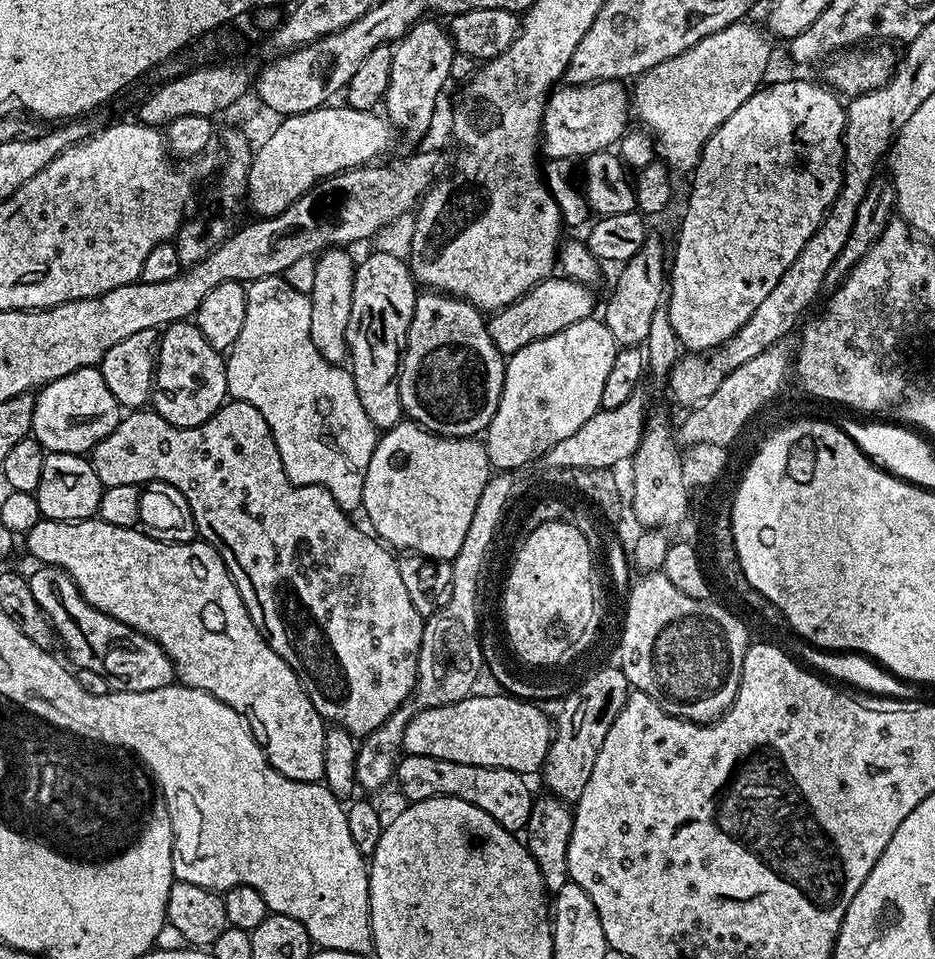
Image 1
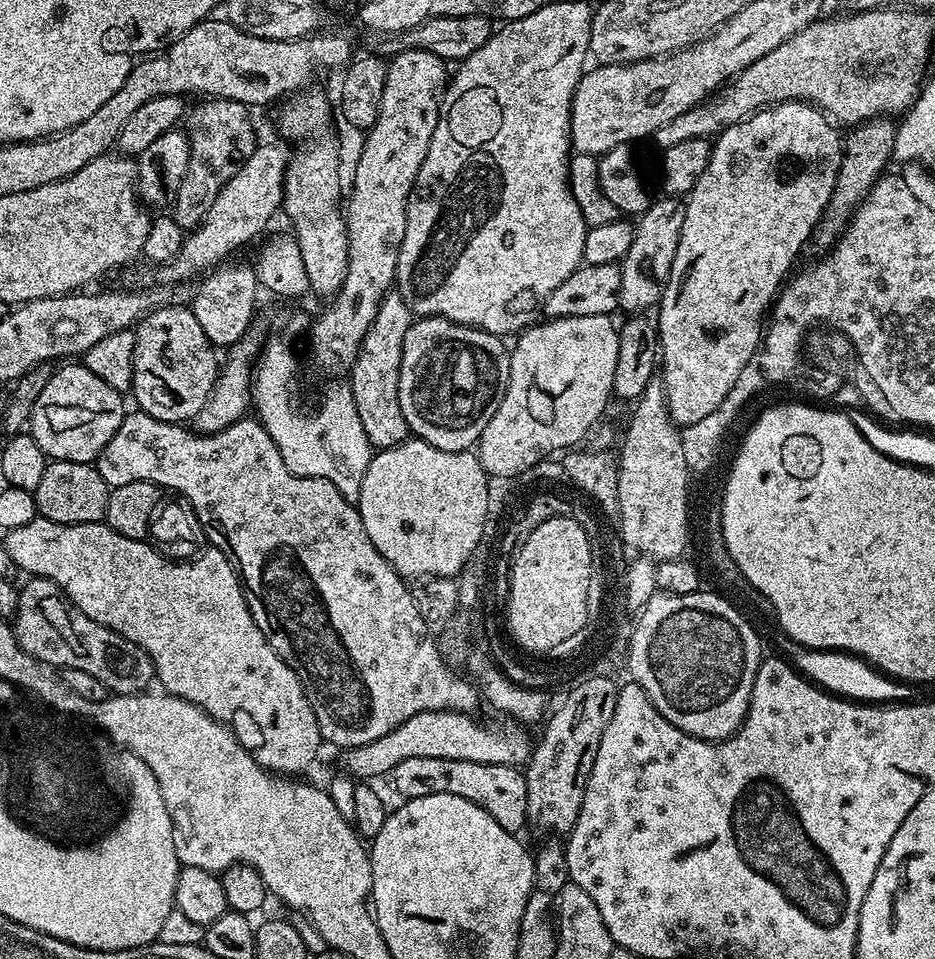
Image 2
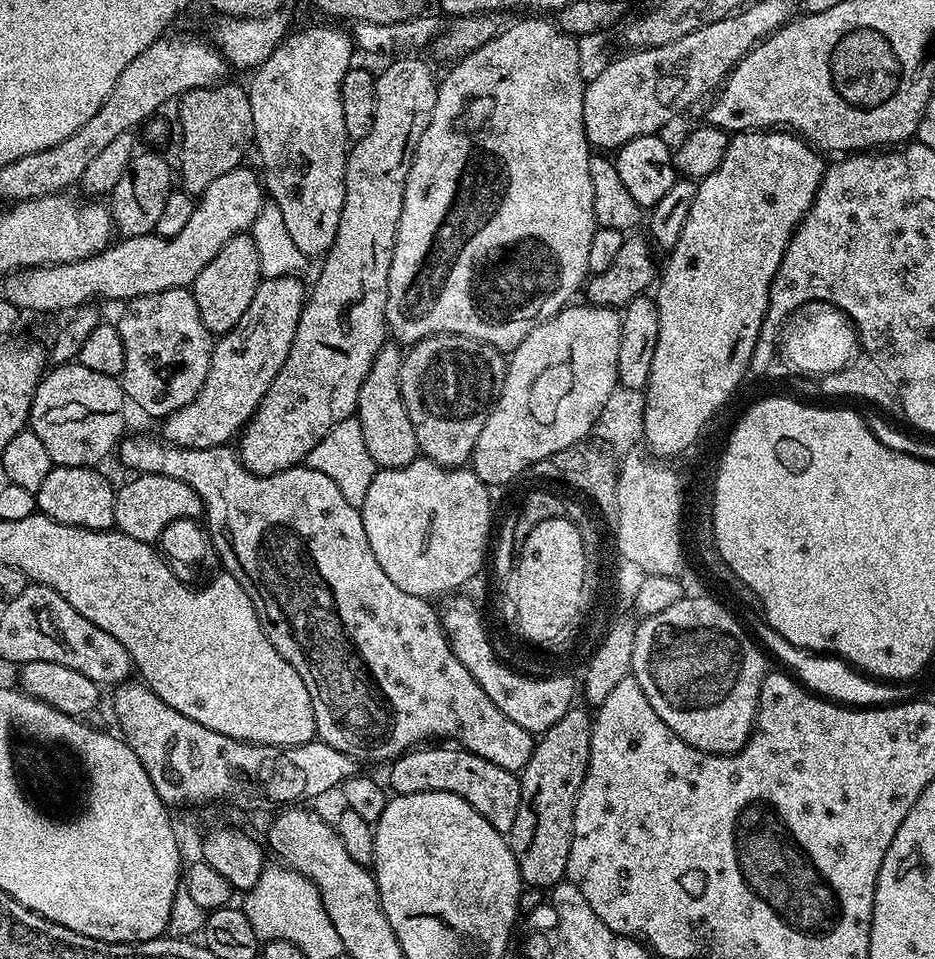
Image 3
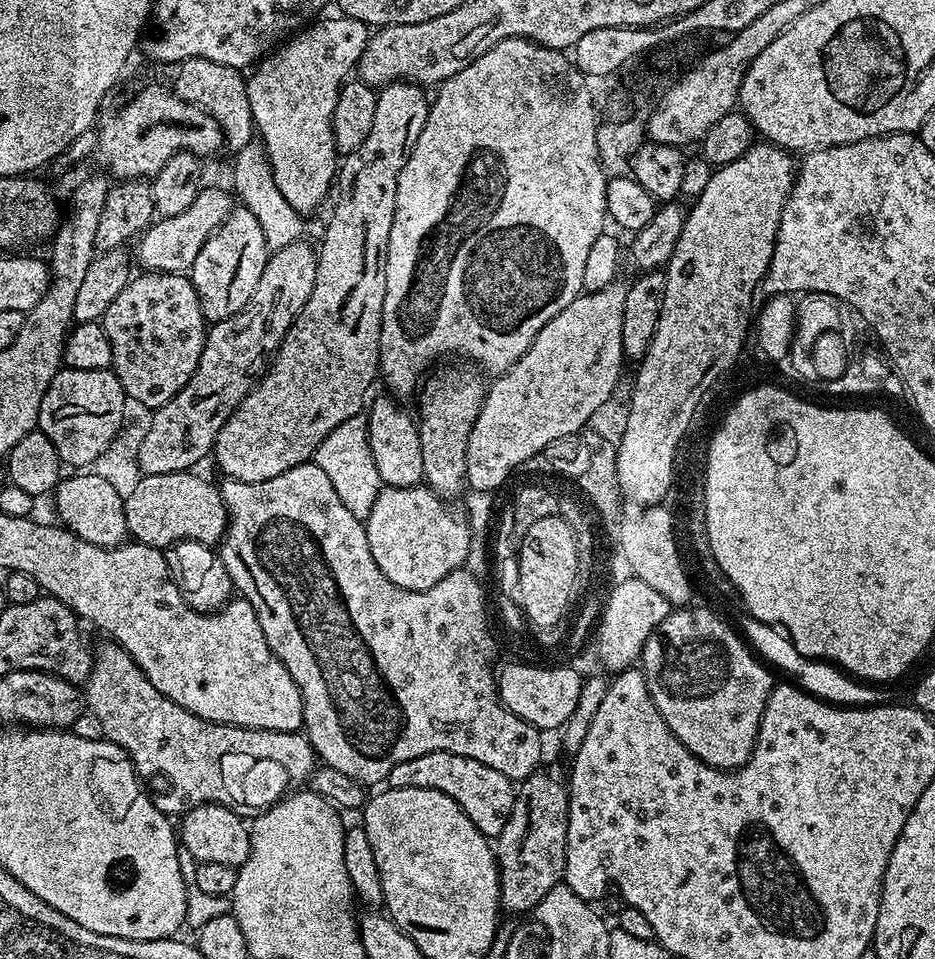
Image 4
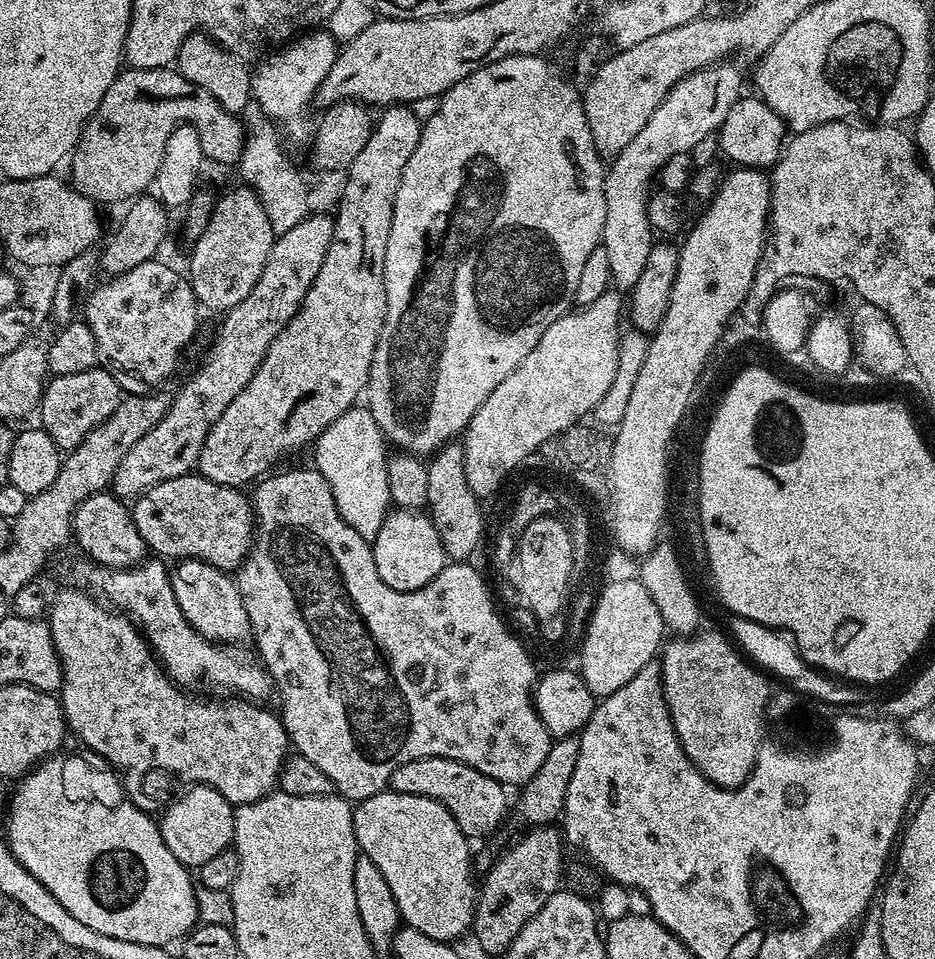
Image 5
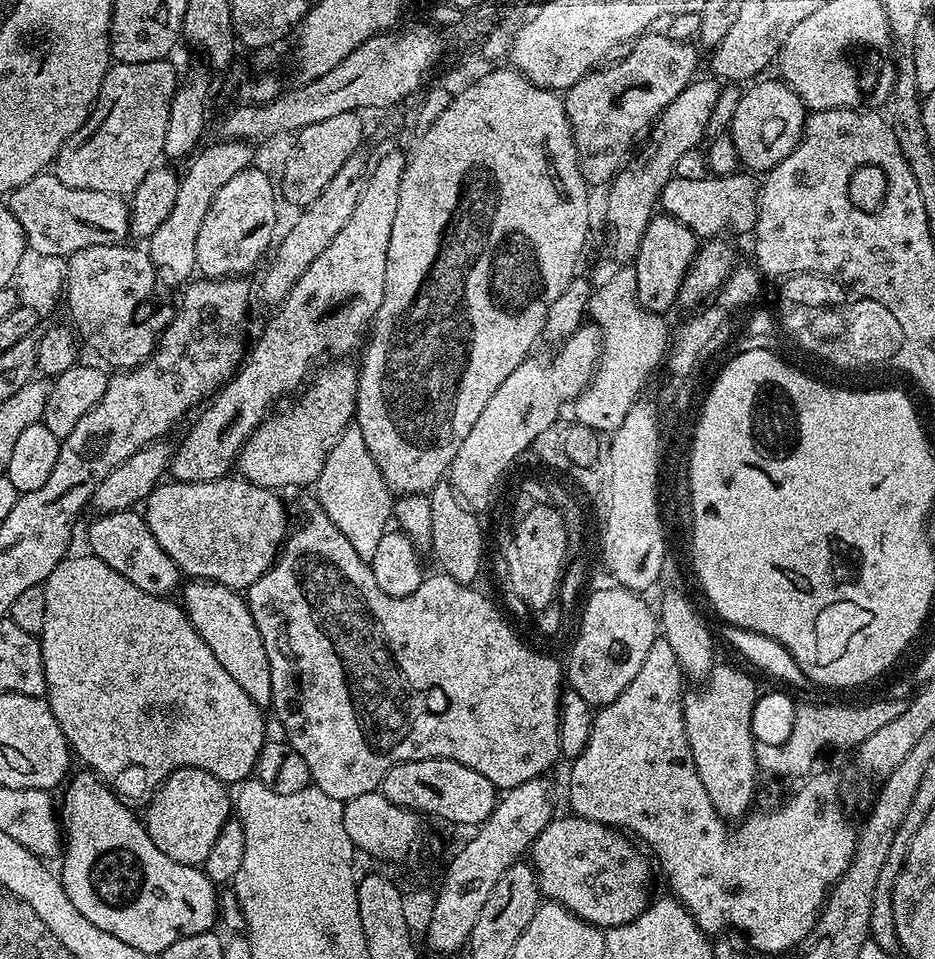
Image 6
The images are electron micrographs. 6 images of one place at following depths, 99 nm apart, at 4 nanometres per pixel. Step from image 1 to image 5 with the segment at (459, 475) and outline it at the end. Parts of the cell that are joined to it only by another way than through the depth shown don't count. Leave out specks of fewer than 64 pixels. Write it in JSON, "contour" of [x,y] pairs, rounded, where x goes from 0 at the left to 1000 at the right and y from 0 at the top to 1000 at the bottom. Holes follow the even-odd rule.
{"contour":[[[419,532],[409,544],[409,553],[397,563],[404,603],[421,615],[437,617],[456,611],[475,593],[477,581],[473,561],[461,538],[449,532]]]}

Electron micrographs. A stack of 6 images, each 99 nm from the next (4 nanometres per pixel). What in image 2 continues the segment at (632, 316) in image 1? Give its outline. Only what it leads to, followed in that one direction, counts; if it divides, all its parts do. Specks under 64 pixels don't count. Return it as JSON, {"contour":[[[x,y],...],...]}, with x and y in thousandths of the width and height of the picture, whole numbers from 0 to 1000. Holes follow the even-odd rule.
{"contour":[[[705,205],[686,222],[679,233],[678,250],[674,261],[663,274],[665,298],[662,300],[661,319],[672,327],[692,324],[693,320],[705,316],[710,296],[719,281],[721,266],[724,265],[729,235],[733,231],[733,212],[726,205]]]}

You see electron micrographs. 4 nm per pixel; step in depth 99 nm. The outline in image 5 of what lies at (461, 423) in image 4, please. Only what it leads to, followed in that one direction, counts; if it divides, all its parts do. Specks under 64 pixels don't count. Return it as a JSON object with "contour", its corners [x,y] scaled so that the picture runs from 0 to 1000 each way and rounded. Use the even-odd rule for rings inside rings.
{"contour":[[[484,461],[475,464],[457,481],[457,486],[457,537],[461,538],[468,557],[473,561],[476,581],[483,586],[499,585],[514,570],[516,564],[519,562],[519,531],[507,515],[507,511],[503,511],[503,507],[498,503],[495,462]]]}

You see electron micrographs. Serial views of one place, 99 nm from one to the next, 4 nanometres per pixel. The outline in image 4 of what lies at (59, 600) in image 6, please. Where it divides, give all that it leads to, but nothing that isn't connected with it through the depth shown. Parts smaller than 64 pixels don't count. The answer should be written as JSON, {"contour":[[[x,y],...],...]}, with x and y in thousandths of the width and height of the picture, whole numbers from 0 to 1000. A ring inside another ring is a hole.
{"contour":[[[111,669],[107,677],[102,677],[98,698],[89,714],[88,726],[93,741],[94,738],[98,741],[99,749],[111,762],[108,763],[110,771],[137,787],[151,810],[168,809],[180,816],[180,822],[165,826],[163,835],[181,853],[191,852],[212,838],[236,838],[258,849],[273,848],[304,833],[313,820],[324,819],[321,816],[324,813],[326,816],[340,800],[338,784],[324,762],[294,763],[220,753],[203,745],[203,740],[195,740],[190,732],[182,732],[182,728],[169,724],[143,686],[139,686],[139,682],[135,682],[135,678],[130,678],[126,672]]]}

